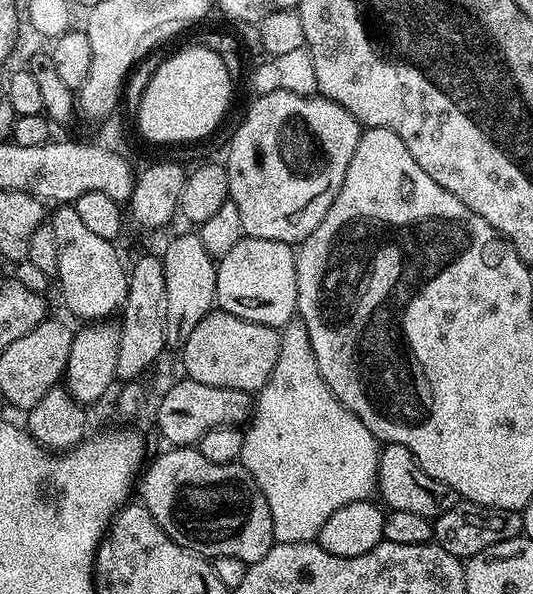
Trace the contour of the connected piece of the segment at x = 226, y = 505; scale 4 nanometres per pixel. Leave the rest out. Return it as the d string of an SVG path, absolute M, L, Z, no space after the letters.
M195 445L178 446L165 449L165 451L165 454L158 455L152 463L149 461L146 469L138 478L138 498L140 494L139 501L144 507L146 507L146 509L148 509L152 519L155 520L155 522L157 522L157 524L159 524L159 526L161 526L179 546L183 546L185 550L192 551L193 554L200 555L201 558L207 558L209 560L215 560L217 558L237 558L238 560L242 560L249 564L262 560L262 556L266 556L266 552L270 552L270 548L274 545L270 504L266 504L266 496L262 496L258 484L250 477L247 468L236 462L214 464L210 460L206 460L206 456L202 456L202 452Z

